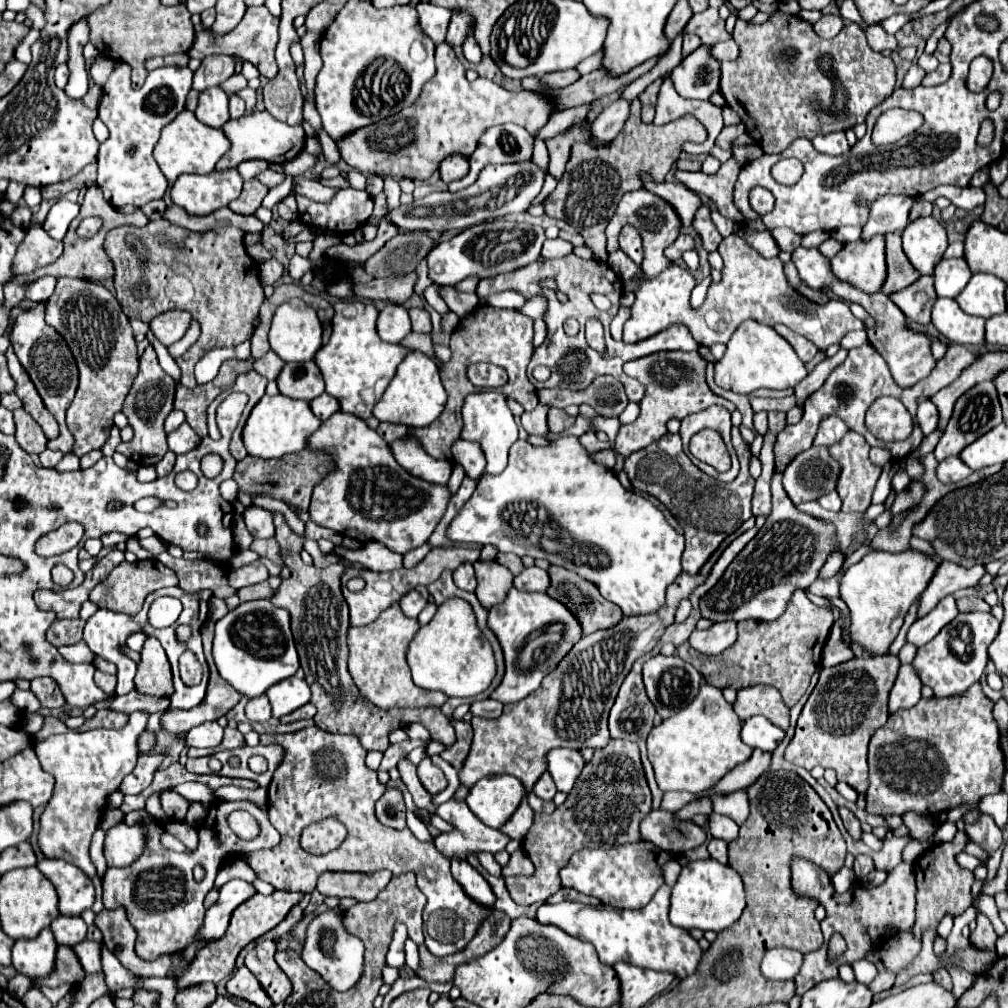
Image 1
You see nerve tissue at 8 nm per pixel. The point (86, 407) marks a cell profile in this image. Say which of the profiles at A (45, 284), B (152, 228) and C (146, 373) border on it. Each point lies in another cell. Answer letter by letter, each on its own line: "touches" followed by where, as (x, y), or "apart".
A: touches (53, 290)
B: touches (121, 308)
C: touches (132, 383)

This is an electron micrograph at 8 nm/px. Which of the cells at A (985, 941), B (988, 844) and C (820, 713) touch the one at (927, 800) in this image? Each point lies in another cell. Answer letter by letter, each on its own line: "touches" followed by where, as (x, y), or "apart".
A: apart
B: touches (975, 821)
C: touches (867, 754)

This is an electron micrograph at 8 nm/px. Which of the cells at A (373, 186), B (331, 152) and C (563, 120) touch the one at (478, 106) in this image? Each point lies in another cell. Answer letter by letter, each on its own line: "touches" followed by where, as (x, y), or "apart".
A: touches (376, 174)
B: touches (338, 149)
C: touches (545, 123)

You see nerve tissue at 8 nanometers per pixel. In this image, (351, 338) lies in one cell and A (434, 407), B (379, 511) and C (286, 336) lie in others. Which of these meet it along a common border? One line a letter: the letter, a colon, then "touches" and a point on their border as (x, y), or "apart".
A: touches (390, 380)
B: touches (353, 414)
C: touches (316, 352)

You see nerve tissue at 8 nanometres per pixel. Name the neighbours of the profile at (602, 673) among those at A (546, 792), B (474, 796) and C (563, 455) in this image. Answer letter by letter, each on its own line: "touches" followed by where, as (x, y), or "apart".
A: touches (537, 779)
B: touches (503, 774)
C: touches (661, 605)

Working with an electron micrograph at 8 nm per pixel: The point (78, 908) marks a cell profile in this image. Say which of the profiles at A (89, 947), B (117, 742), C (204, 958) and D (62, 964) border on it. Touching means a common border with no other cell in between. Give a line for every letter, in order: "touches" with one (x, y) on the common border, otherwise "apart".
A: apart
B: touches (70, 863)
C: apart
D: apart

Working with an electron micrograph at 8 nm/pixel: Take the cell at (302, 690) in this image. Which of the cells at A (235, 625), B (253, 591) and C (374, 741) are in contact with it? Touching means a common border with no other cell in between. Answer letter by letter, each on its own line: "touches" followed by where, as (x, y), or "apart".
A: touches (278, 682)
B: apart
C: touches (309, 688)

